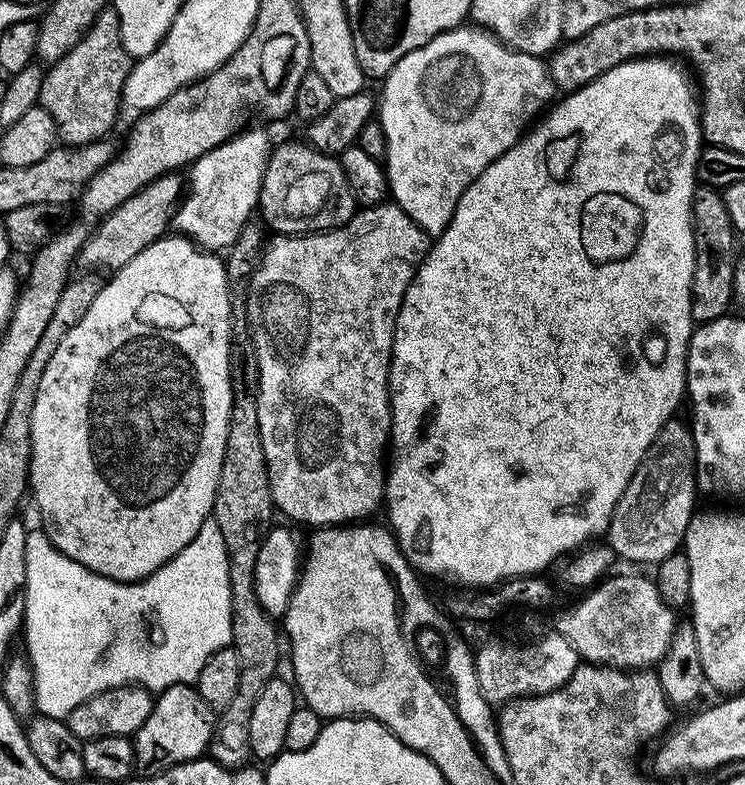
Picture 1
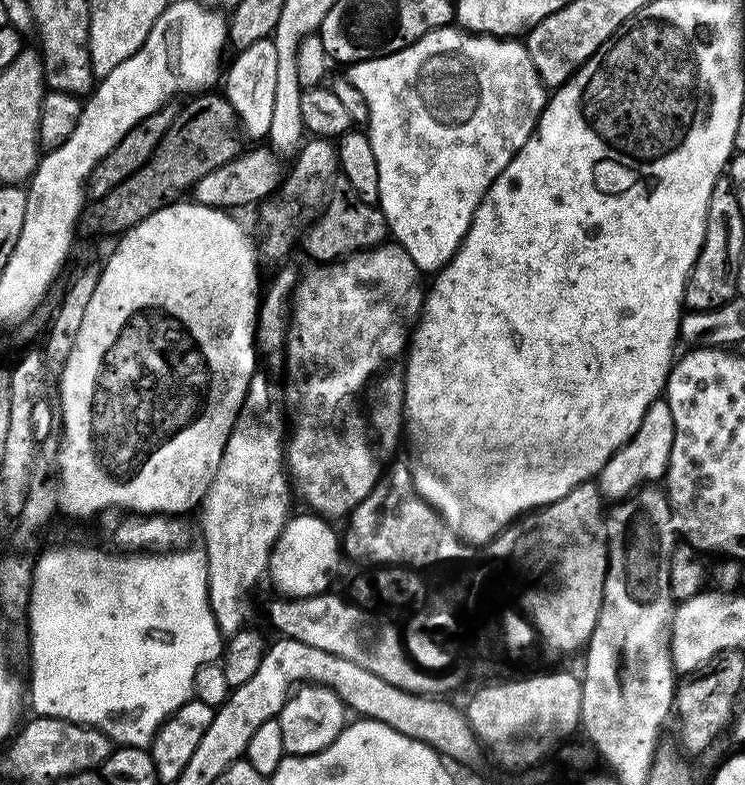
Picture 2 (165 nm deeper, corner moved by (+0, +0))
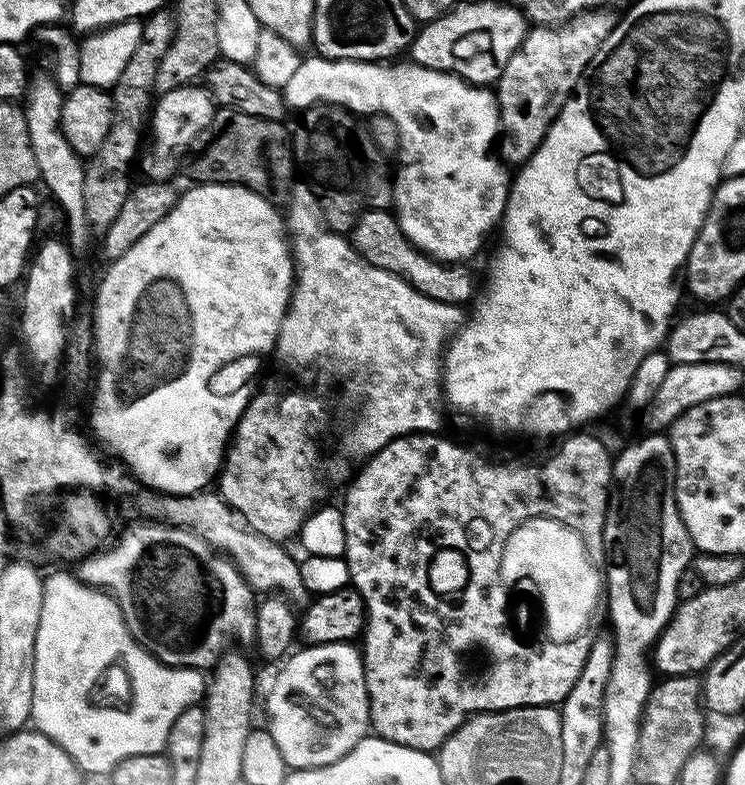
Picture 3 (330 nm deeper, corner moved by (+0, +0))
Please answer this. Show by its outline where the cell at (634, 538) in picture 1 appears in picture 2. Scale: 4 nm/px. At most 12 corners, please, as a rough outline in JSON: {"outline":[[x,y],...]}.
{"outline":[[667,400],[600,472],[605,501],[663,481],[673,442]]}

